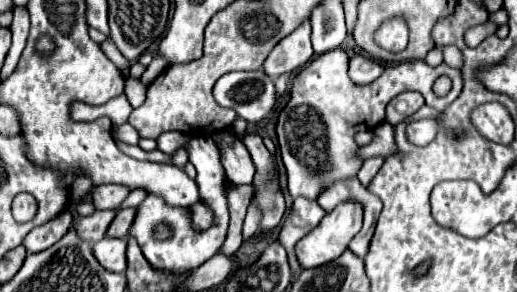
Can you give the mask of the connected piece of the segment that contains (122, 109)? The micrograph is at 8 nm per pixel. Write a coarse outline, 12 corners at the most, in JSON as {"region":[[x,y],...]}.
{"region":[[124,93],[102,105],[116,127],[126,123],[132,107]]}

